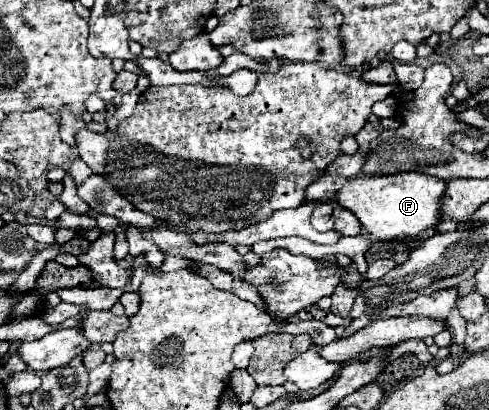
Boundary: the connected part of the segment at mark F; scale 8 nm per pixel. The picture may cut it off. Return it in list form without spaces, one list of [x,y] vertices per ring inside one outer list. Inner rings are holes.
[[[409,171],[395,175],[355,175],[351,179],[343,177],[323,177],[305,189],[307,201],[333,199],[341,207],[353,211],[361,221],[363,229],[381,241],[413,241],[421,239],[427,231],[437,233],[441,223],[441,203],[445,197],[447,183],[433,179],[431,175]]]

